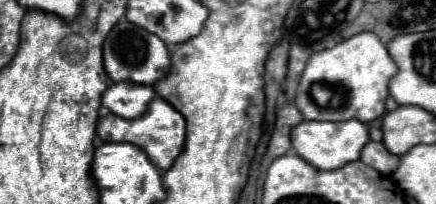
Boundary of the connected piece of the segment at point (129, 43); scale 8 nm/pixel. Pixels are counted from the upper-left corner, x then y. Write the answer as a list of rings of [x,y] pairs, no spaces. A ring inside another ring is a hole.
[[[121,19],[111,29],[111,33],[107,35],[107,39],[103,43],[103,63],[105,63],[107,75],[115,83],[133,81],[133,83],[141,83],[141,85],[153,85],[165,75],[171,59],[169,59],[167,45],[157,35],[129,23],[127,19]]]

